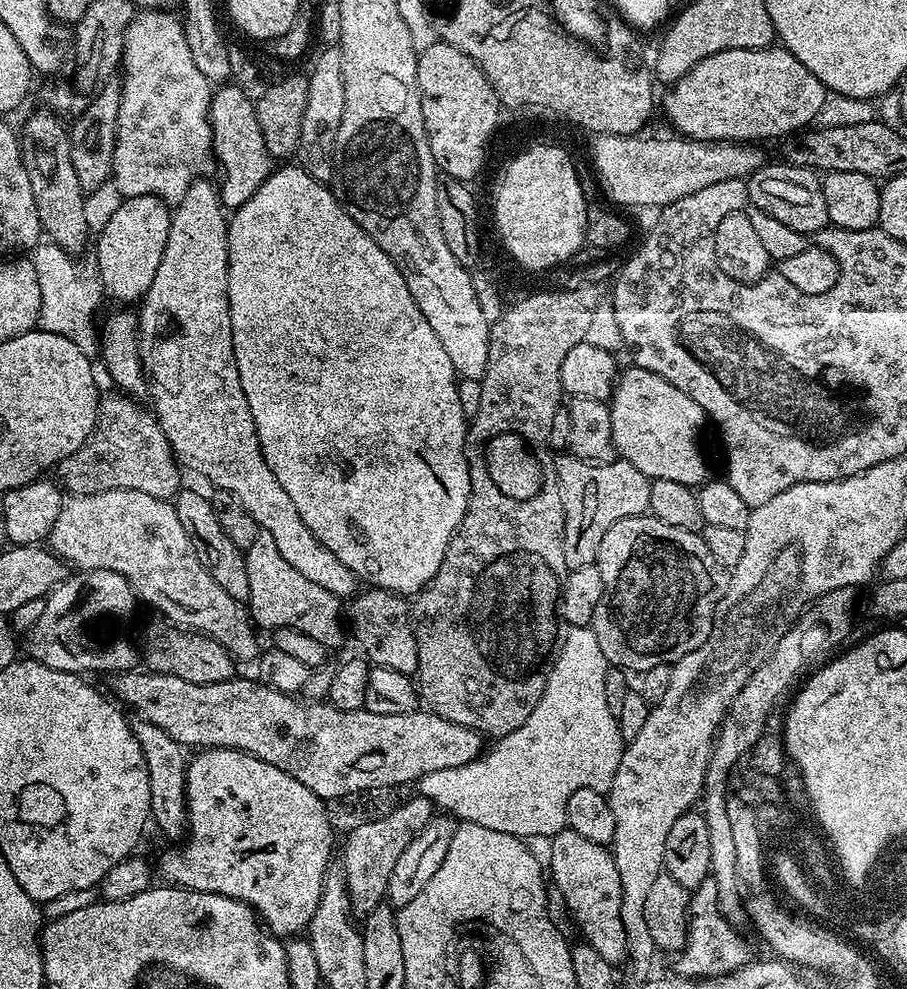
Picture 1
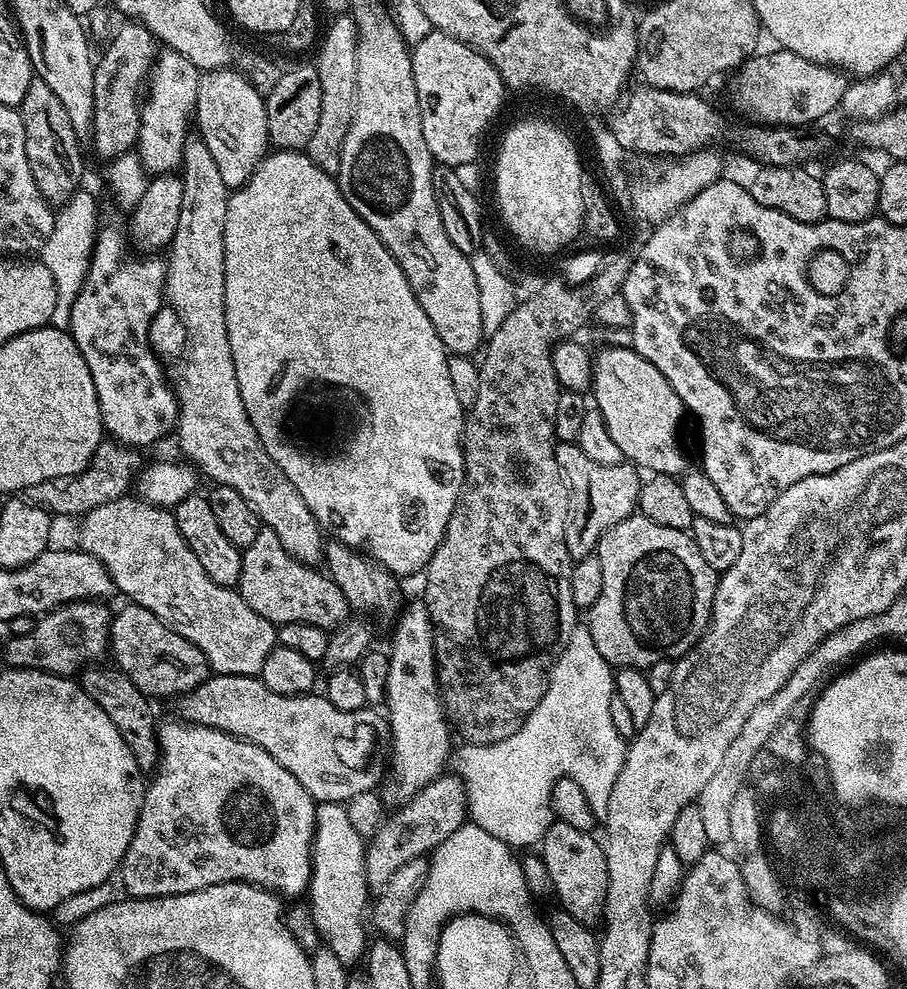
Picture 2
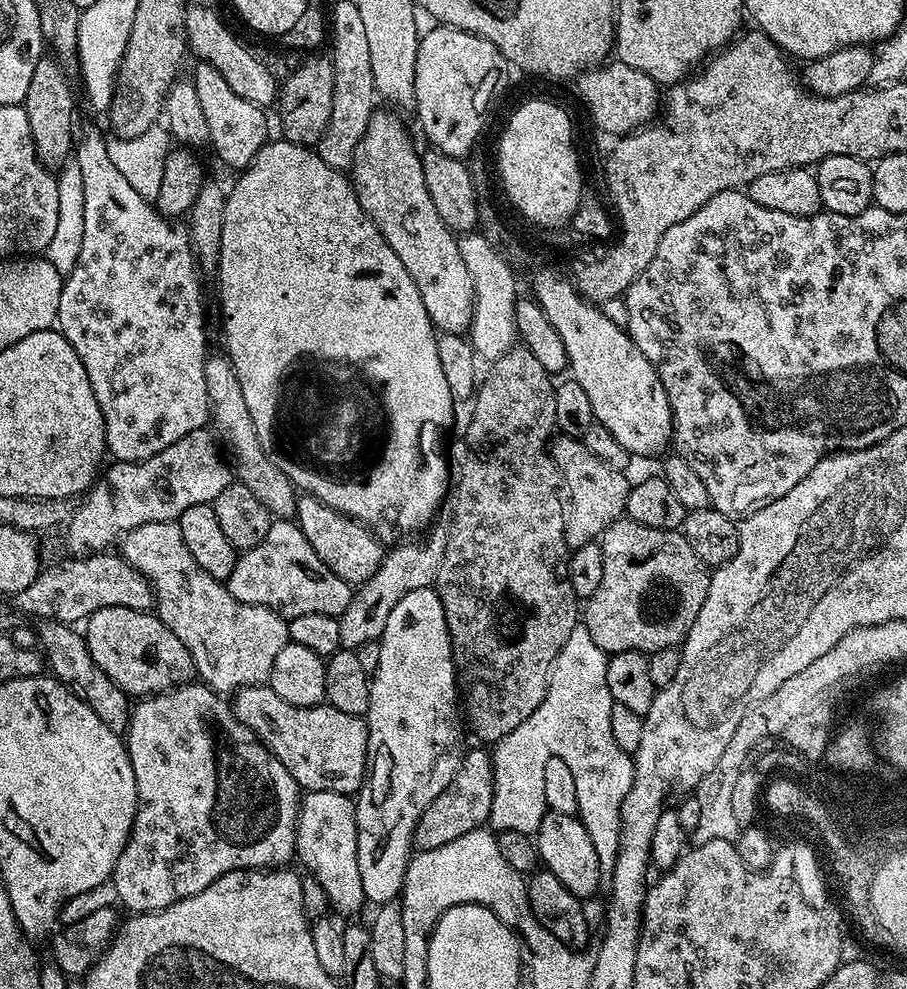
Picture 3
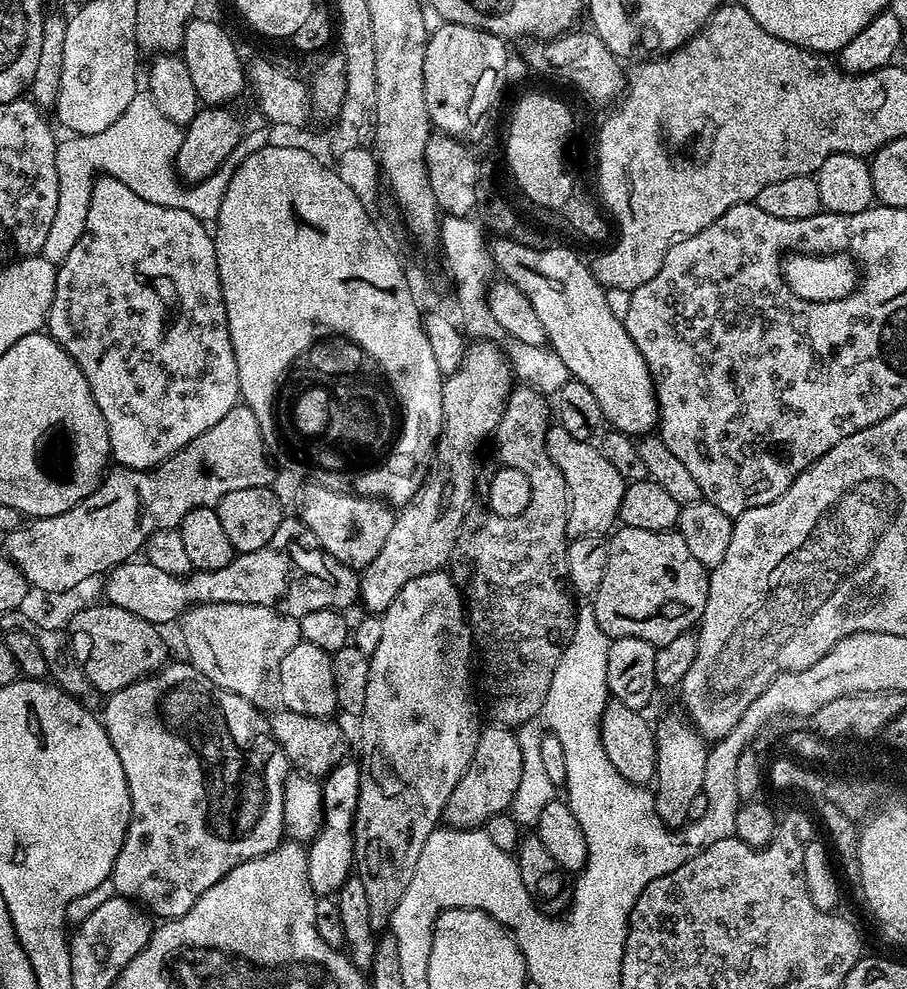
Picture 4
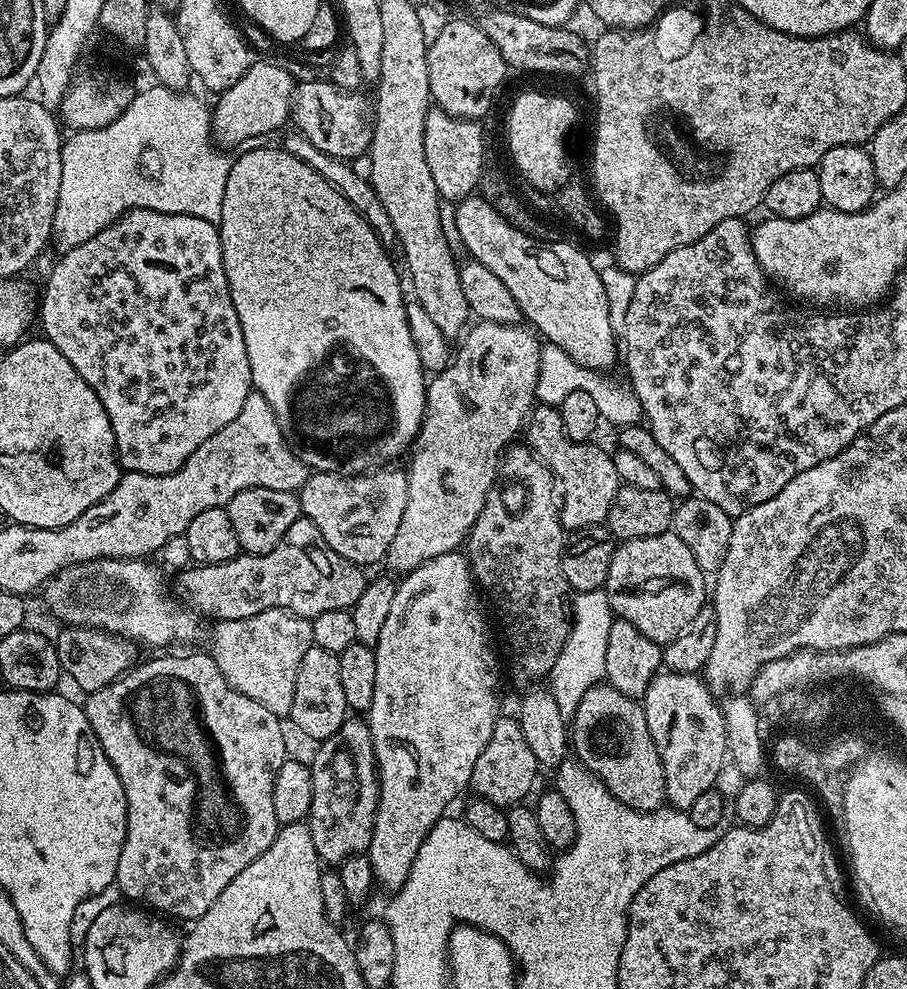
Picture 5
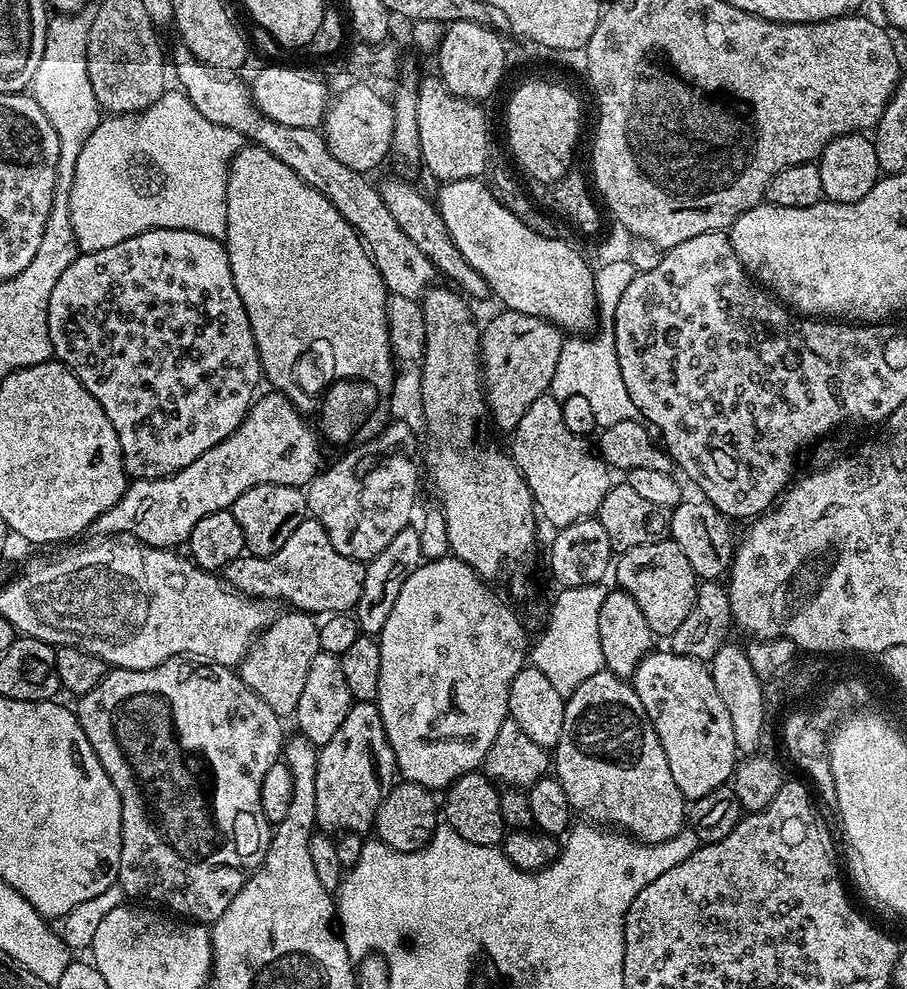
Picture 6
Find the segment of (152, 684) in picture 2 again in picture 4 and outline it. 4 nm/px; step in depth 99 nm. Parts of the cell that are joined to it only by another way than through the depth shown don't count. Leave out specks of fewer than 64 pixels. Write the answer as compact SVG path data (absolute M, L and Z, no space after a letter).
M107 602L90 606L89 609L78 610L66 627L73 660L79 664L85 678L100 694L111 694L122 690L134 682L159 672L165 664L169 663L168 644L160 632L163 631L157 625L138 618L138 614L130 614L130 610L122 610Z

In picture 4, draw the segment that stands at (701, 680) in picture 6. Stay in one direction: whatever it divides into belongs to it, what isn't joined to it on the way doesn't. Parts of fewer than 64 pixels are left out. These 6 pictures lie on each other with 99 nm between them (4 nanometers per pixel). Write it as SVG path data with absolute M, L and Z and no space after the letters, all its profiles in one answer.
M687 715L664 716L655 725L656 774L654 777L654 814L666 827L673 830L689 823L689 805L699 792L704 791L709 741L705 740Z

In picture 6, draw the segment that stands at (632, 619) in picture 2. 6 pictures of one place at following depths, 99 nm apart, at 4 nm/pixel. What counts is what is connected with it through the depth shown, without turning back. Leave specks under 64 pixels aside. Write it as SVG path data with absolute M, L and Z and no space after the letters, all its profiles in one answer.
M670 538L655 540L646 546L634 546L619 553L614 564L614 576L615 572L615 583L623 592L630 594L634 602L638 602L638 610L646 614L646 622L650 622L652 633L657 637L671 638L696 601L698 577L694 570L690 570L686 554L682 554L682 550L678 550Z

